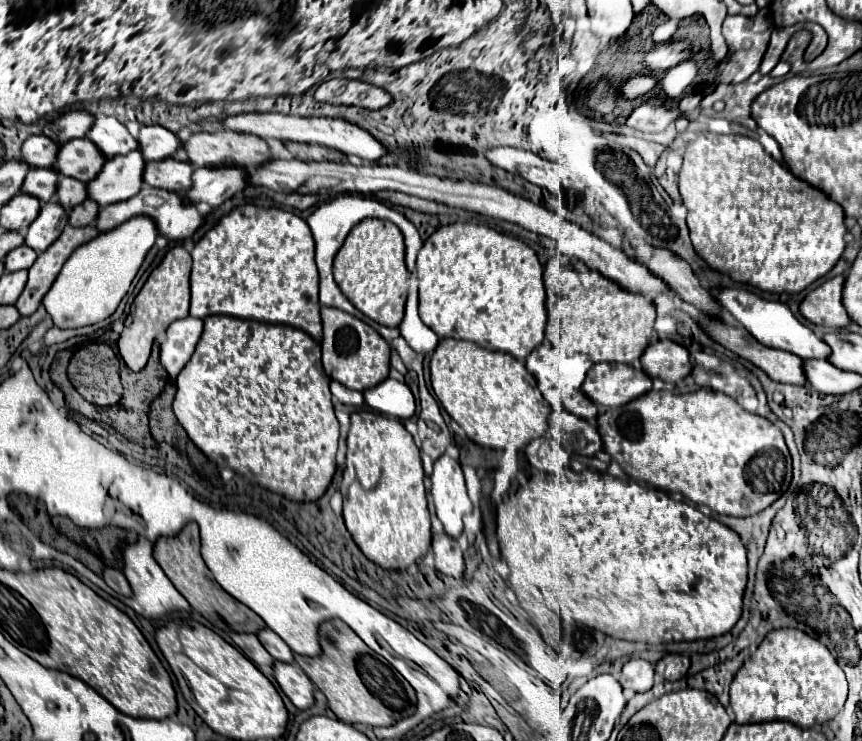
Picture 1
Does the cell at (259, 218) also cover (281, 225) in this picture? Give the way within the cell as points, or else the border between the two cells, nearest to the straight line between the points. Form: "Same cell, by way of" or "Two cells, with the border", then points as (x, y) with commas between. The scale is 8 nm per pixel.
Same cell, by way of (270, 223)

